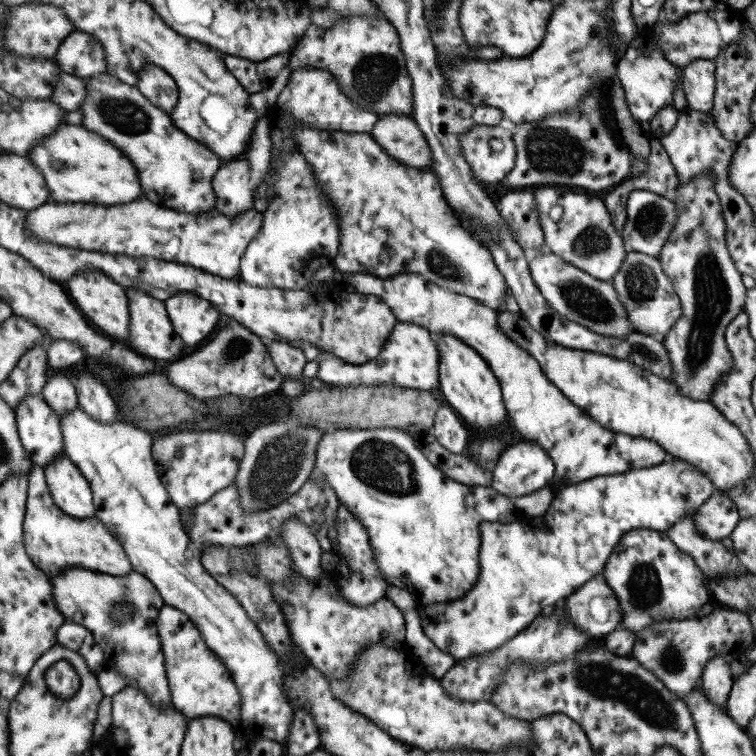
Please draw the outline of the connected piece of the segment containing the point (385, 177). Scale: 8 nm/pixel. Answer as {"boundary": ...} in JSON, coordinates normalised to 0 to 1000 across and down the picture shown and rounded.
{"boundary":[[[380,165],[393,184],[394,201],[417,230],[418,245],[427,251],[444,283],[448,325],[440,335],[442,356],[450,361],[480,361],[500,366],[541,358],[601,389],[626,394],[647,409],[665,406],[665,390],[671,381],[668,369],[657,357],[648,333],[606,295],[587,263],[577,233],[521,212],[508,202],[488,176]]]}

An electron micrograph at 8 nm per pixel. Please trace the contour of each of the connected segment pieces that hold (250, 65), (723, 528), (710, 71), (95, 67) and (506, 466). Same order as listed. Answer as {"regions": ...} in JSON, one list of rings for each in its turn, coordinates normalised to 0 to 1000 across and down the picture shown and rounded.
{"regions":[[[[369,70],[358,77],[335,82],[323,77],[295,73],[298,90],[316,108],[316,112],[329,124],[345,122],[353,115],[364,99],[377,85],[381,85],[384,70]]],[[[946,649],[915,680],[921,705],[948,716],[964,710],[978,687],[970,663],[951,649]]],[[[923,78],[901,90],[902,120],[911,144],[938,148],[946,116],[944,81]]],[[[93,42],[77,61],[70,78],[81,94],[107,106],[140,93],[138,63],[123,46],[112,42]]],[[[689,583],[671,590],[657,604],[648,624],[651,627],[648,643],[679,665],[684,657],[702,653],[704,649],[726,642],[731,623],[730,608],[714,590],[698,583]]]]}

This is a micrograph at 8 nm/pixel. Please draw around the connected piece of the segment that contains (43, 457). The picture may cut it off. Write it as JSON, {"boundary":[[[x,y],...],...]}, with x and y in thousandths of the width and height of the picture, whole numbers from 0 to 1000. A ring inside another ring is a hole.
{"boundary":[[[52,520],[36,521],[16,537],[22,575],[38,608],[44,615],[62,616],[82,601],[77,550]]]}

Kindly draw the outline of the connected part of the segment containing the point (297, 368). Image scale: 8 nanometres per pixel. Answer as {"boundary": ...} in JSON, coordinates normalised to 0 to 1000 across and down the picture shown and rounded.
{"boundary":[[[348,450],[362,485],[378,500],[399,500],[399,487],[406,476],[398,460],[388,460],[366,450]]]}

